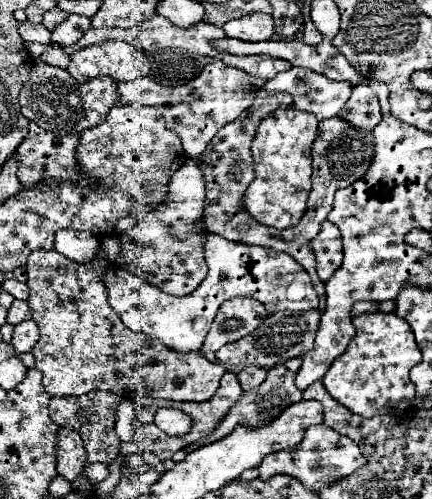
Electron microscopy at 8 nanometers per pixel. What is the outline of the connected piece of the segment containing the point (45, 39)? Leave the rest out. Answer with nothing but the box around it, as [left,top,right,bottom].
[19,21,51,43]

